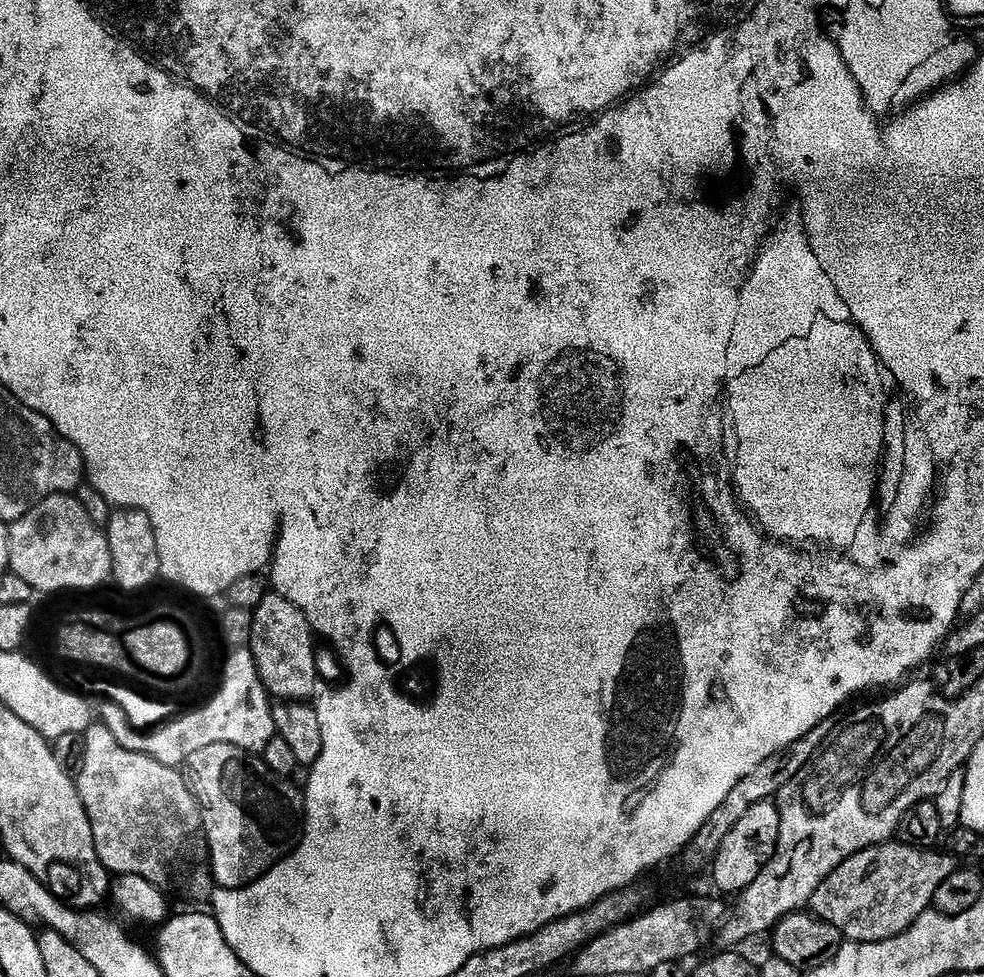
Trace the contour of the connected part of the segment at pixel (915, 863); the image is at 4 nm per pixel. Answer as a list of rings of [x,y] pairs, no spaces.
[[[907,842],[875,844],[873,848],[862,850],[846,858],[846,862],[842,862],[842,866],[834,869],[822,882],[822,886],[818,886],[810,901],[811,911],[840,929],[852,942],[869,944],[902,934],[918,917],[933,907],[938,886],[942,886],[942,882],[946,882],[946,878],[950,878],[950,874],[954,874],[958,867],[957,857],[951,851],[932,851],[936,850]]]

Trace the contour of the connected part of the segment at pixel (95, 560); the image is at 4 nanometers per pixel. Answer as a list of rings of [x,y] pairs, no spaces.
[[[57,494],[38,500],[25,516],[11,525],[8,533],[8,563],[11,571],[21,576],[44,594],[48,588],[64,585],[97,584],[109,568],[108,545],[92,528],[96,516],[72,494]]]

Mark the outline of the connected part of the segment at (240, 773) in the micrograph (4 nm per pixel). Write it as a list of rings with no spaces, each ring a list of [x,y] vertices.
[[[215,744],[214,746],[202,746],[202,750],[197,750],[196,753],[190,754],[190,758],[186,762],[186,779],[196,794],[196,801],[200,804],[200,813],[204,819],[204,835],[206,837],[206,848],[210,853],[210,864],[212,860],[212,872],[210,876],[213,881],[217,880],[217,885],[220,888],[242,888],[245,884],[250,884],[257,880],[264,873],[271,870],[277,862],[284,859],[293,848],[300,842],[302,835],[302,821],[305,819],[304,797],[301,789],[296,789],[291,779],[274,774],[264,765],[263,759],[259,755],[253,754],[239,748],[233,744]]]

